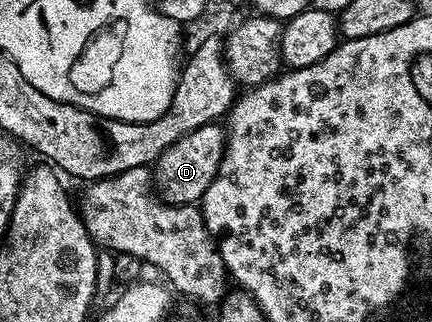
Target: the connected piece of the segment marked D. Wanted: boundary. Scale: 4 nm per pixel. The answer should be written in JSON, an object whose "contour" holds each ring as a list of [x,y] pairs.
{"contour":[[[214,123],[195,127],[187,135],[183,135],[155,163],[155,189],[162,201],[167,205],[192,205],[200,202],[202,195],[211,187],[211,179],[219,171],[219,165],[225,154],[226,130]]]}

